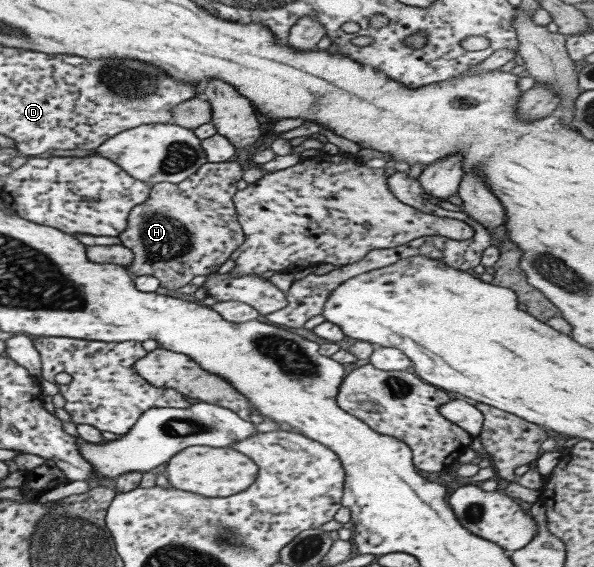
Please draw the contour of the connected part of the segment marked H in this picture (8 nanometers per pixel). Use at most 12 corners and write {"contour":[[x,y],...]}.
{"contour":[[243,168],[153,184],[118,235],[133,276],[167,290],[244,241]]}

